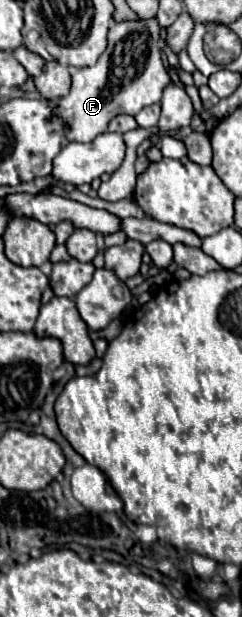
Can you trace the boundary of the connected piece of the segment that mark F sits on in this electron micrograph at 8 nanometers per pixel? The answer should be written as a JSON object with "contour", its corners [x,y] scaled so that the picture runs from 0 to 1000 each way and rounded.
{"contour":[[[653,32],[488,36],[446,52],[446,78],[380,110],[298,113],[289,152],[248,159],[223,185],[281,201],[273,227],[372,230],[430,217],[446,198],[488,185],[562,188],[595,172],[661,165],[669,146],[702,136],[702,123],[661,94],[661,39]]]}

